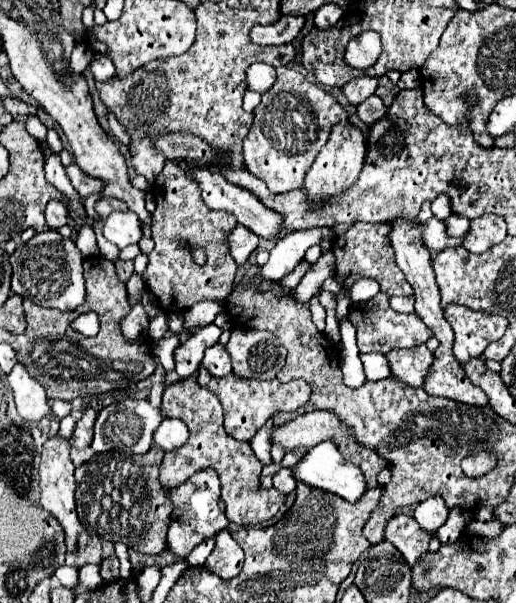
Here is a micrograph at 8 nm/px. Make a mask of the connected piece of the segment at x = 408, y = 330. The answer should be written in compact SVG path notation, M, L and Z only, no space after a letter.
M379 292L369 302L349 306L349 322L357 330L359 352L389 352L393 348L413 348L425 344L433 334L417 314L399 314L389 308L389 296Z

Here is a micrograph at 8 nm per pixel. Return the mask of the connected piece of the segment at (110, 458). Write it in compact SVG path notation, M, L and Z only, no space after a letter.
M153 444L147 454L103 452L75 470L77 478L77 514L89 534L109 542L123 542L131 550L157 556L167 548L167 530L171 524L173 504L159 482L159 464L163 450Z

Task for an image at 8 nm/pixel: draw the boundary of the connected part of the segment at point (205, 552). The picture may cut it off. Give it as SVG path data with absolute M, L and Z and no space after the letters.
M209 538L209 540L201 542L197 548L193 548L189 552L189 556L187 556L187 566L203 566L205 560L207 560L207 556L211 554L213 546L215 546L215 540Z

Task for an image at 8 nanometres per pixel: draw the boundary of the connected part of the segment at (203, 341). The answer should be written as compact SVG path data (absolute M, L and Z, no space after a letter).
M207 324L203 326L199 332L191 334L189 340L179 346L175 350L175 372L179 376L179 380L187 380L189 376L195 374L197 366L201 364L201 358L203 358L203 352L213 346L215 342L219 342L219 336L221 336L221 328L217 328L215 324Z

